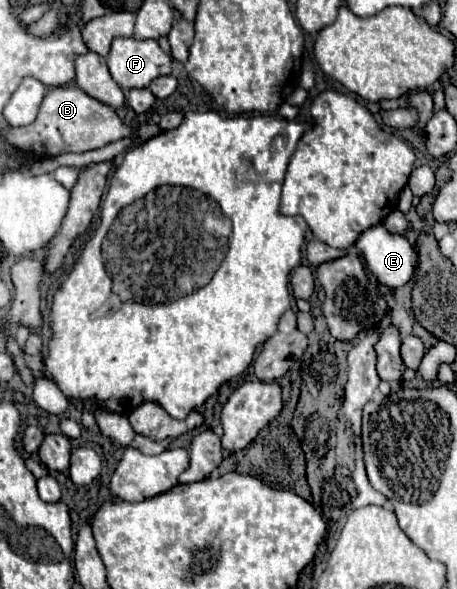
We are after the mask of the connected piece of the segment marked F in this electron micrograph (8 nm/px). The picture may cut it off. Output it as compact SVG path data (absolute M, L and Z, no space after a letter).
M116 38L108 54L108 68L122 90L148 88L158 76L168 76L172 60L156 40Z

